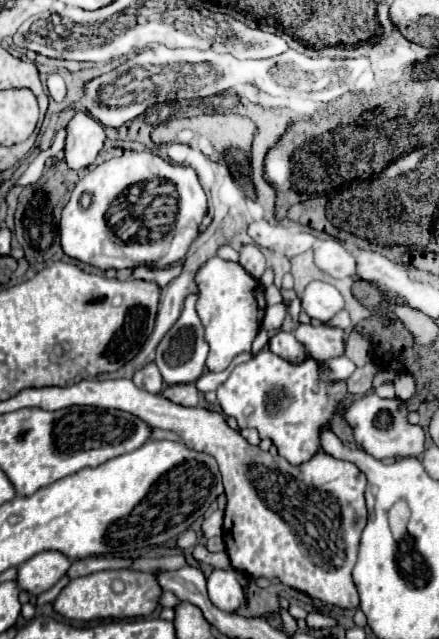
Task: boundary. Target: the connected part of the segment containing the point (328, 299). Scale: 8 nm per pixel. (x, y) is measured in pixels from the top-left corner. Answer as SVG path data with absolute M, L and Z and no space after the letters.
M311 282L301 296L301 306L311 318L329 322L339 310L345 308L345 302L335 286L327 282Z

